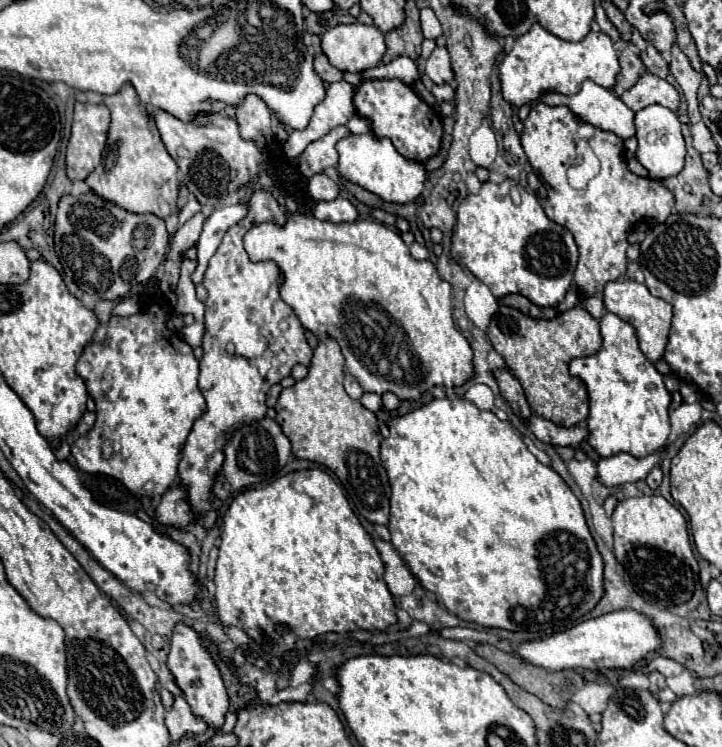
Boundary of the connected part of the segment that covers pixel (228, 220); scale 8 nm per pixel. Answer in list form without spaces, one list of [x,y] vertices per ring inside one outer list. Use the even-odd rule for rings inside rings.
[[[235,204],[235,206],[219,206],[211,212],[211,216],[203,224],[201,238],[197,242],[197,268],[193,272],[193,282],[199,284],[203,280],[203,274],[207,270],[207,264],[215,250],[219,248],[219,242],[227,228],[237,224],[243,216],[247,214],[245,204]]]

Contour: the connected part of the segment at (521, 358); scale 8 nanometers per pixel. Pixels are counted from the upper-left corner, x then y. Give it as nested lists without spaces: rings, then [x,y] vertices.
[[[499,306],[489,324],[487,336],[507,362],[511,374],[521,382],[533,412],[557,426],[577,426],[589,416],[589,396],[585,384],[569,374],[569,362],[579,356],[591,356],[601,350],[599,320],[583,306],[575,306],[551,320],[535,320],[517,308]]]

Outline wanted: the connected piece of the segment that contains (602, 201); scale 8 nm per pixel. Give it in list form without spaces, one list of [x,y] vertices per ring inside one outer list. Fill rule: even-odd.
[[[533,104],[525,120],[521,144],[531,168],[547,186],[545,214],[553,222],[571,230],[579,246],[579,264],[575,270],[575,286],[579,294],[585,298],[601,296],[607,282],[625,274],[627,232],[643,218],[665,222],[675,206],[673,194],[659,180],[639,178],[629,172],[623,160],[623,140],[613,132],[589,126],[587,122],[577,122],[577,116],[567,106]],[[579,140],[585,140],[601,160],[601,174],[589,180],[585,190],[573,190],[567,184],[567,168],[573,164],[573,150]]]

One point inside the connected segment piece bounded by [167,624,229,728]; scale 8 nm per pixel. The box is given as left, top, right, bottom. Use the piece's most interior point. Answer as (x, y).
(191, 664)

